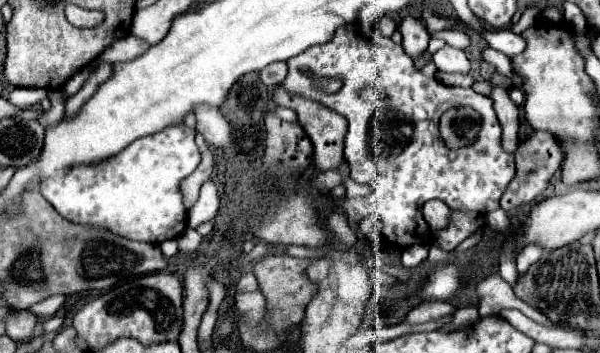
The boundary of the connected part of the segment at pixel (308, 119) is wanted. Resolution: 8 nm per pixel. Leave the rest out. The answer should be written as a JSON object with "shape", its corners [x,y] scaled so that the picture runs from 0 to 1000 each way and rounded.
{"shape":[[[470,241],[460,246],[457,286],[460,286],[460,297],[483,303],[483,309],[490,309],[497,320],[497,348],[503,354],[503,365],[510,371],[510,382],[517,388],[517,399],[523,411],[523,467],[527,467],[530,484],[560,479],[573,456],[570,422],[573,422],[573,382],[577,382],[577,365],[580,365],[580,343],[567,320],[560,320],[560,314],[527,292],[527,286],[483,269]]]}

